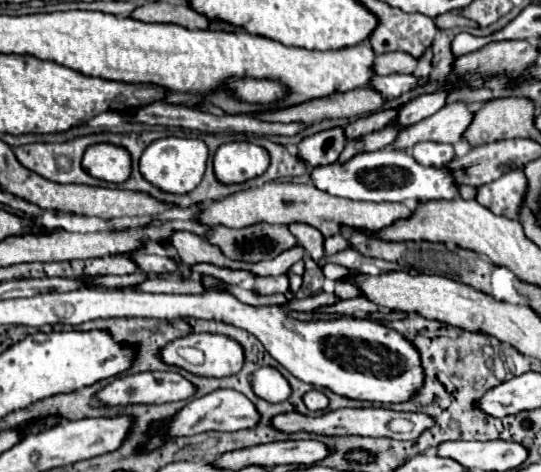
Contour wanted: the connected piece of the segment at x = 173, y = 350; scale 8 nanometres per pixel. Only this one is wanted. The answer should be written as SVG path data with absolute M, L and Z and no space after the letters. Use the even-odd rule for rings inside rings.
M190 333L182 339L176 339L168 343L162 349L162 361L168 365L182 367L194 375L204 375L204 377L226 377L234 375L242 369L244 365L244 349L238 345L238 341L218 335L218 333ZM196 348L203 355L206 355L206 361L201 364L193 364L182 359L178 355L178 349Z

